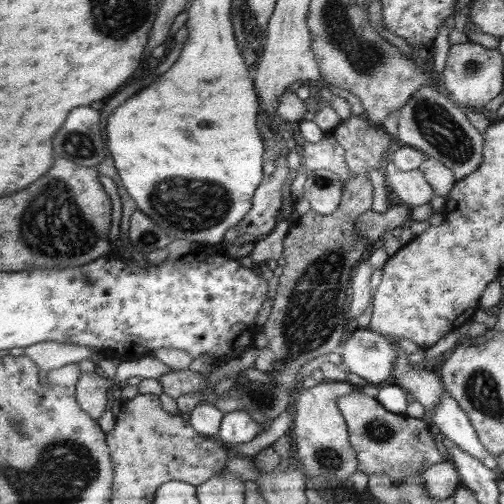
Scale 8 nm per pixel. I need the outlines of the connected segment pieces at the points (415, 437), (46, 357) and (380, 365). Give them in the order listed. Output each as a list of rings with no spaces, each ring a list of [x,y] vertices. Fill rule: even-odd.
[[[360,389],[338,399],[338,407],[349,429],[349,441],[357,456],[357,469],[366,476],[388,476],[398,485],[404,478],[422,474],[430,466],[448,460],[436,447],[430,424],[424,419],[389,412],[376,398],[362,393]]]
[[[42,341],[24,347],[24,354],[36,362],[38,368],[48,372],[81,360],[96,360],[94,351],[86,346],[59,344],[54,341]]]
[[[358,327],[340,347],[342,366],[369,384],[389,383],[392,368],[396,364],[397,346],[395,340],[388,336]]]

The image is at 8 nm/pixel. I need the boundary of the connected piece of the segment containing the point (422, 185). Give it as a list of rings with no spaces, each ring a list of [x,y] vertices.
[[[390,161],[385,171],[386,186],[393,201],[414,207],[422,206],[430,203],[430,200],[436,194],[419,168],[403,171]]]

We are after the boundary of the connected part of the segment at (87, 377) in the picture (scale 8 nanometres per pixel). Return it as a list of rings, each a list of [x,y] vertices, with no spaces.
[[[99,371],[84,372],[76,382],[76,402],[80,409],[92,420],[100,420],[107,406],[111,405],[107,397],[107,377]]]

